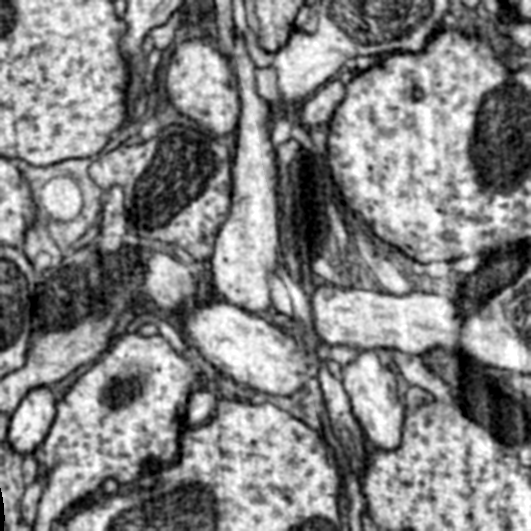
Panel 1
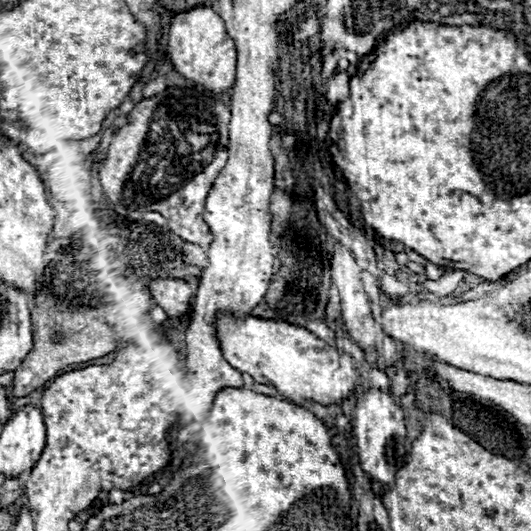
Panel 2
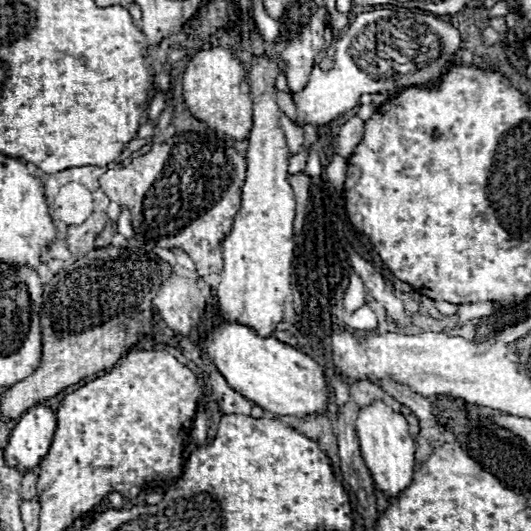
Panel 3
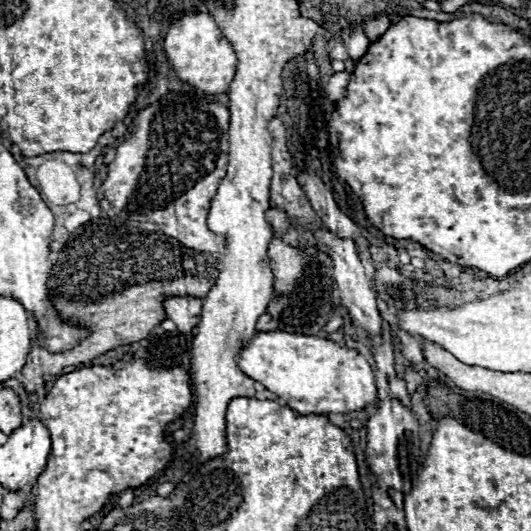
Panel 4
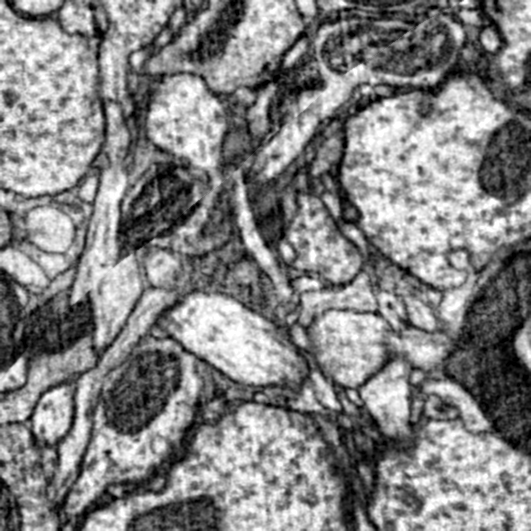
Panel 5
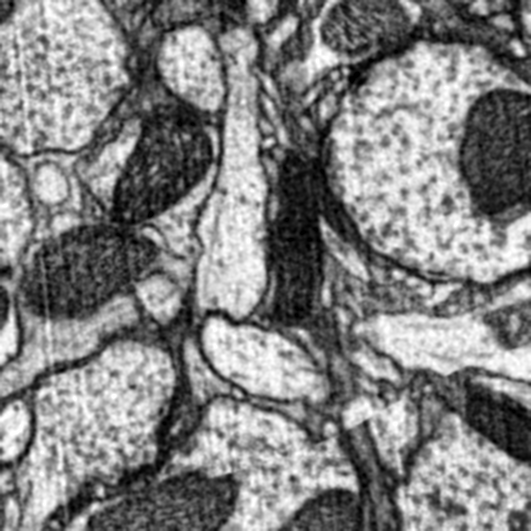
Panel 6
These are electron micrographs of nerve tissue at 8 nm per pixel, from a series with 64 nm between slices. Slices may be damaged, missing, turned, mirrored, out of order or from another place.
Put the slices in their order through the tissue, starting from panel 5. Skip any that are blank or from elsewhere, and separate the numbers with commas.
5, 1, 3, 6, 2, 4

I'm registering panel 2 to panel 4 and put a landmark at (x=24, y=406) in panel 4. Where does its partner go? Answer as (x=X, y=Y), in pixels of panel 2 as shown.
(x=19, y=402)

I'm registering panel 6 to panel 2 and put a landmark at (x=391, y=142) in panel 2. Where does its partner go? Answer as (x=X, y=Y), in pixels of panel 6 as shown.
(x=382, y=154)

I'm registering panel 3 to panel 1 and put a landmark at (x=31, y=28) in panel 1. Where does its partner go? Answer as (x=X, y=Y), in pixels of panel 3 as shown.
(x=46, y=35)

